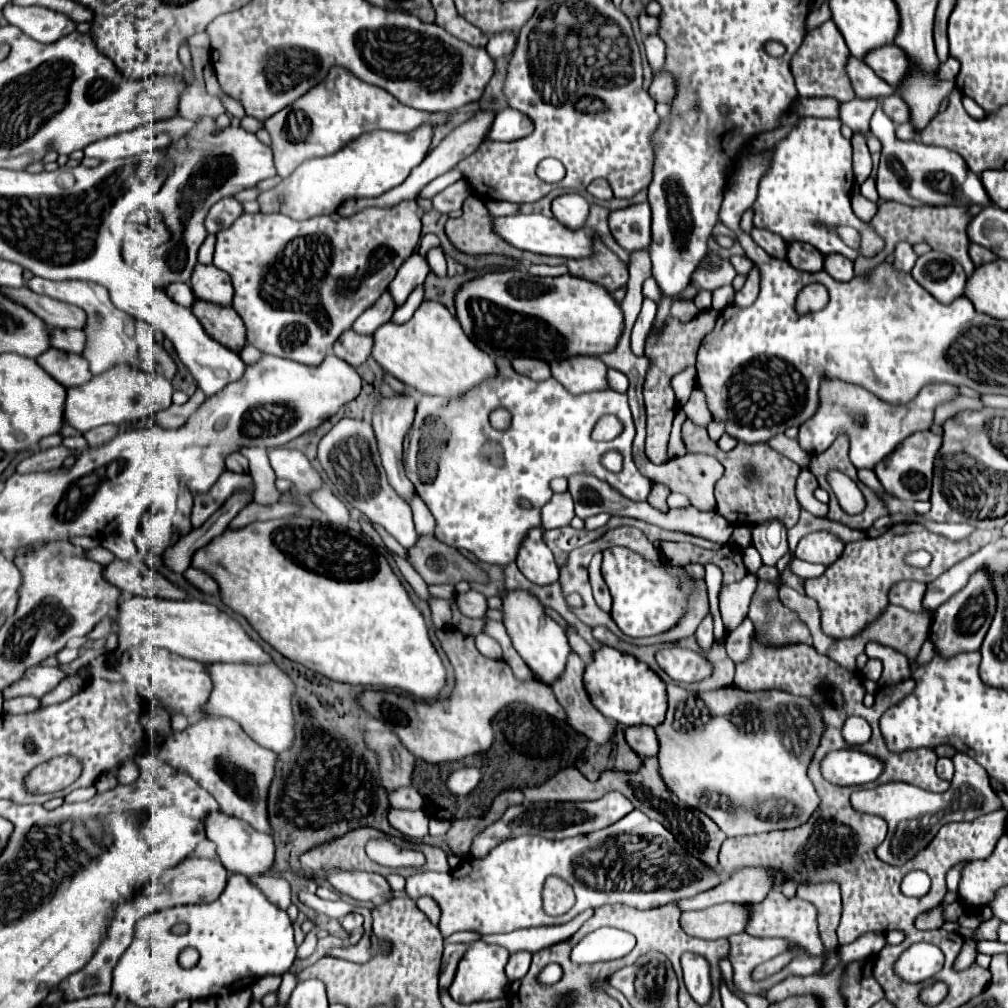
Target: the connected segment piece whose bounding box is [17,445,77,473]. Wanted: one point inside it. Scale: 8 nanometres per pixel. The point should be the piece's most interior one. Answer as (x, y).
(52, 458)

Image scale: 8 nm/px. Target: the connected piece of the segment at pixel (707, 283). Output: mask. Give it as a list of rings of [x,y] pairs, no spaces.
[[[721,259],[719,267],[709,267],[709,265],[699,265],[693,275],[691,275],[691,283],[697,289],[707,289],[707,291],[715,291],[717,287],[723,285],[731,285],[731,281],[735,279],[737,271],[731,265],[729,259]]]

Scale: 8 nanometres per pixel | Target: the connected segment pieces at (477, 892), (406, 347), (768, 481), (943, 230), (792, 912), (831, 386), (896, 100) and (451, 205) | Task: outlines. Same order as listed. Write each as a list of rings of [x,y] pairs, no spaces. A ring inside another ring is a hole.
[[[633,811],[611,825],[611,839],[619,835],[627,835],[629,839],[619,839],[611,845],[603,845],[603,833],[587,833],[561,841],[549,841],[537,835],[507,839],[481,859],[467,857],[453,871],[423,871],[409,875],[405,879],[405,893],[411,899],[419,899],[423,895],[435,899],[441,907],[439,929],[443,937],[449,937],[455,931],[477,931],[487,935],[509,933],[523,927],[561,925],[571,921],[581,911],[589,907],[595,909],[605,903],[625,903],[635,909],[653,909],[671,901],[695,897],[697,893],[713,889],[721,883],[721,873],[717,869],[689,855],[669,829],[655,819],[647,819],[641,811]],[[603,847],[607,847],[605,861],[601,859],[599,869],[595,869],[595,857],[589,857],[589,853],[603,851]],[[549,875],[559,875],[575,887],[577,903],[561,917],[545,917],[543,911],[541,889],[545,877]]]
[[[423,301],[415,315],[403,325],[393,321],[383,323],[373,333],[371,357],[393,377],[425,395],[457,397],[495,375],[493,359],[471,343],[457,317],[437,301]]]
[[[689,419],[683,423],[683,441],[689,453],[713,455],[725,467],[725,475],[715,485],[715,499],[717,511],[725,515],[731,525],[753,525],[775,517],[789,529],[799,519],[799,501],[795,497],[797,463],[785,459],[767,443],[741,443],[733,451],[725,453],[715,441],[711,441],[705,427],[699,427]]]
[[[881,201],[877,215],[871,219],[871,225],[875,227],[875,231],[883,237],[885,241],[885,249],[873,257],[873,259],[857,259],[855,261],[855,277],[869,277],[871,271],[881,265],[897,247],[897,243],[907,241],[911,245],[915,243],[927,243],[933,251],[943,251],[949,257],[955,257],[957,263],[961,263],[965,273],[971,275],[975,265],[969,259],[967,247],[969,247],[969,237],[967,237],[967,225],[969,225],[969,217],[967,217],[967,209],[959,209],[959,207],[907,207],[901,203],[893,203],[893,201]]]
[[[771,891],[761,903],[749,905],[749,921],[747,921],[745,933],[755,935],[755,937],[781,937],[781,939],[787,941],[787,951],[769,959],[765,965],[759,965],[759,969],[753,971],[755,981],[761,981],[761,979],[781,971],[783,967],[787,967],[791,963],[791,959],[795,957],[799,947],[807,955],[813,955],[813,957],[819,957],[825,951],[821,937],[819,937],[819,929],[817,929],[817,909],[815,909],[815,905],[809,903],[809,901],[803,901],[799,897],[787,899],[781,891]]]
[[[823,379],[819,389],[819,407],[815,415],[809,417],[809,421],[805,421],[799,427],[797,441],[807,453],[815,455],[815,453],[823,453],[835,441],[835,435],[849,433],[849,443],[851,443],[849,459],[855,465],[855,469],[873,469],[905,437],[909,437],[915,431],[929,429],[929,425],[933,423],[933,409],[939,403],[953,399],[955,395],[957,395],[955,385],[931,383],[931,385],[925,385],[919,391],[919,395],[909,403],[891,405],[859,385],[845,383],[839,379]]]
[[[897,93],[883,99],[883,111],[885,111],[897,125],[909,121],[909,107],[903,103],[903,99],[901,99]]]
[[[459,179],[457,183],[449,185],[441,193],[437,193],[431,201],[435,205],[435,211],[451,213],[451,211],[459,211],[463,207],[463,201],[467,199],[467,195],[471,195],[471,189],[463,179]]]

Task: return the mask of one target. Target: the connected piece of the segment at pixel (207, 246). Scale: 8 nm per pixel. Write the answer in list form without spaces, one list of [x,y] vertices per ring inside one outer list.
[[[207,235],[205,243],[199,249],[199,261],[201,263],[211,263],[213,261],[213,251],[215,251],[215,235]]]

